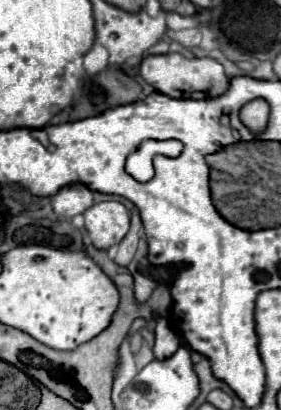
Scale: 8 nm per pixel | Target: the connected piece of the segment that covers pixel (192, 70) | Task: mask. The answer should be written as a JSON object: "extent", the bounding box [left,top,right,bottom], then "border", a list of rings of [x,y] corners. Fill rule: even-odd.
{"extent":[131,53,229,99],"border":[[[165,53],[165,55],[151,55],[145,57],[139,69],[131,69],[131,75],[139,73],[149,85],[157,91],[175,97],[175,99],[205,99],[205,97],[219,97],[229,87],[229,77],[223,71],[223,65],[215,59],[185,59],[179,53]]]}

